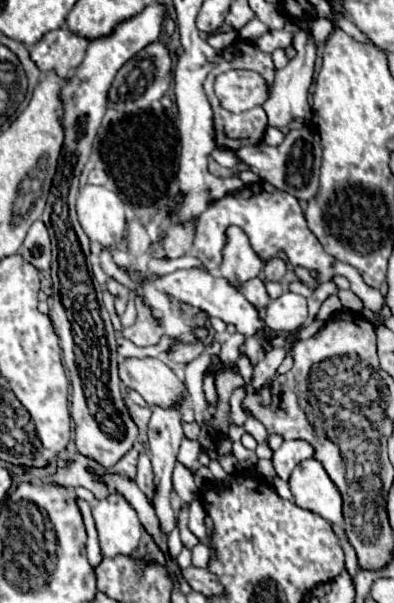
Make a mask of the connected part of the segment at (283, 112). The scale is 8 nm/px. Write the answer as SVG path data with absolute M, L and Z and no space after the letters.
M297 32L293 42L295 42L297 56L293 60L289 60L289 64L285 68L277 70L273 86L271 86L271 94L263 104L263 110L267 112L267 126L273 126L273 128L285 128L291 120L295 119L303 119L306 124L309 124L312 118L307 96L309 96L309 86L313 82L315 44L313 44L313 38L309 32Z

